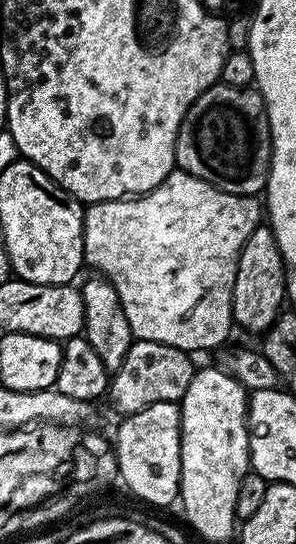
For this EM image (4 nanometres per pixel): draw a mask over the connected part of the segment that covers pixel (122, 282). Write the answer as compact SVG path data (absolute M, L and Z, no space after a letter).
M173 169L162 185L145 195L93 203L85 210L84 262L114 285L136 339L174 345L174 349L189 353L215 352L229 342L228 334L234 331L232 294L238 257L250 233L261 223L262 203L257 196L226 193L190 173Z

